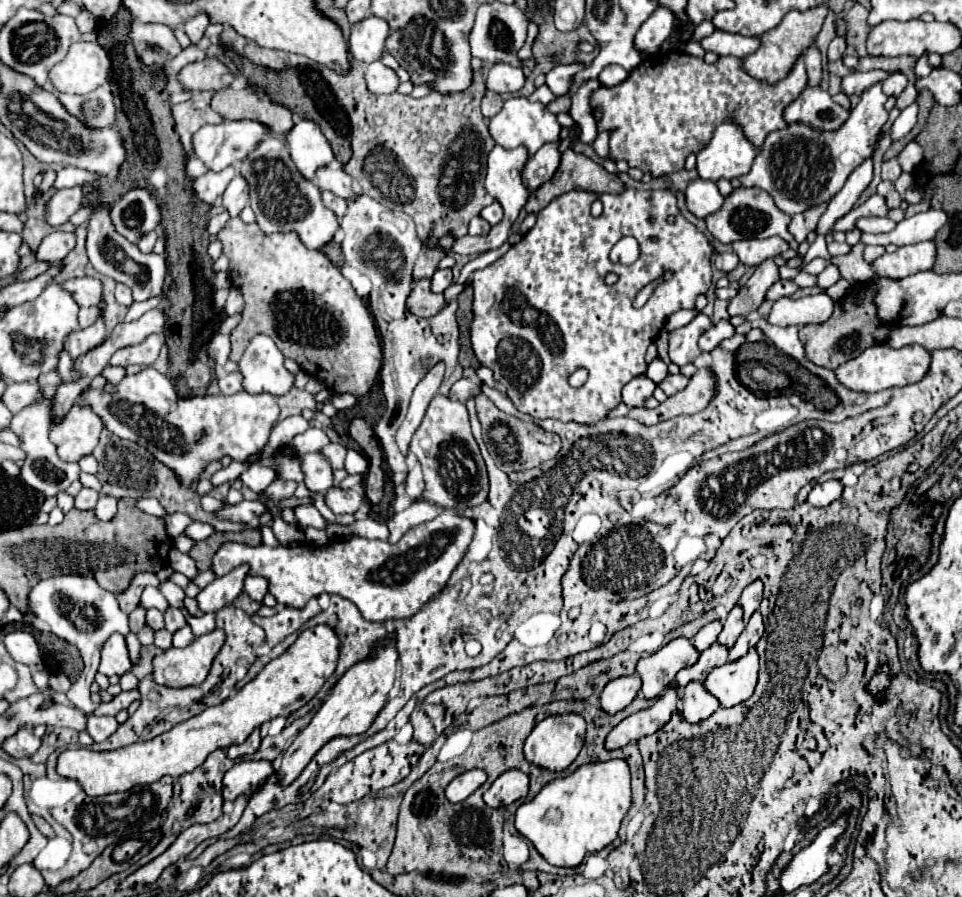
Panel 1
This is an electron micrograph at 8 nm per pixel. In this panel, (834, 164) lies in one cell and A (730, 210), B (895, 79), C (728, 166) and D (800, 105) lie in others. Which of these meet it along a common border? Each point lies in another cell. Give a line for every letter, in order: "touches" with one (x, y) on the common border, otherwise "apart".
A: touches (770, 196)
B: touches (882, 90)
C: touches (751, 166)
D: touches (820, 128)

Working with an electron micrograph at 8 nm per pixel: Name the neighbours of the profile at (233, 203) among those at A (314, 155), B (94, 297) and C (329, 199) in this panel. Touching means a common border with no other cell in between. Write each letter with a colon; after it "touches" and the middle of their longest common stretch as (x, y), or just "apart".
A: apart
B: apart
C: apart

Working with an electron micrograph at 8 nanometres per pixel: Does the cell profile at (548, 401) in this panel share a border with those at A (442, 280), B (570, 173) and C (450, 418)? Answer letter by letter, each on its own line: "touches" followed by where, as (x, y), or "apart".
A: apart
B: touches (567, 192)
C: apart

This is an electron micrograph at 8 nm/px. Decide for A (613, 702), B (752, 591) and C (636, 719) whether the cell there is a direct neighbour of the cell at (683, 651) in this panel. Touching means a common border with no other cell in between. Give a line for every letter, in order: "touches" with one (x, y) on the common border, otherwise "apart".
A: touches (641, 680)
B: apart
C: touches (663, 692)

